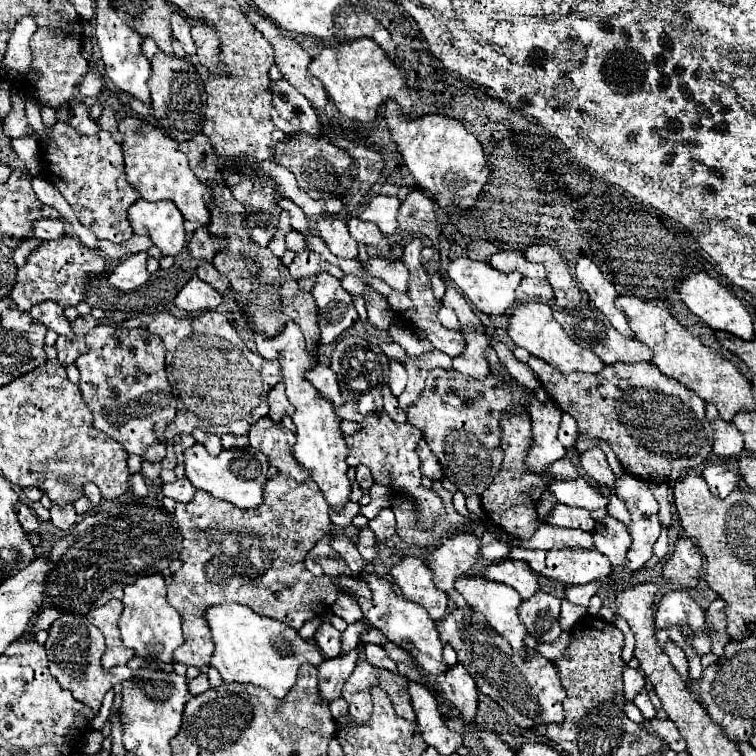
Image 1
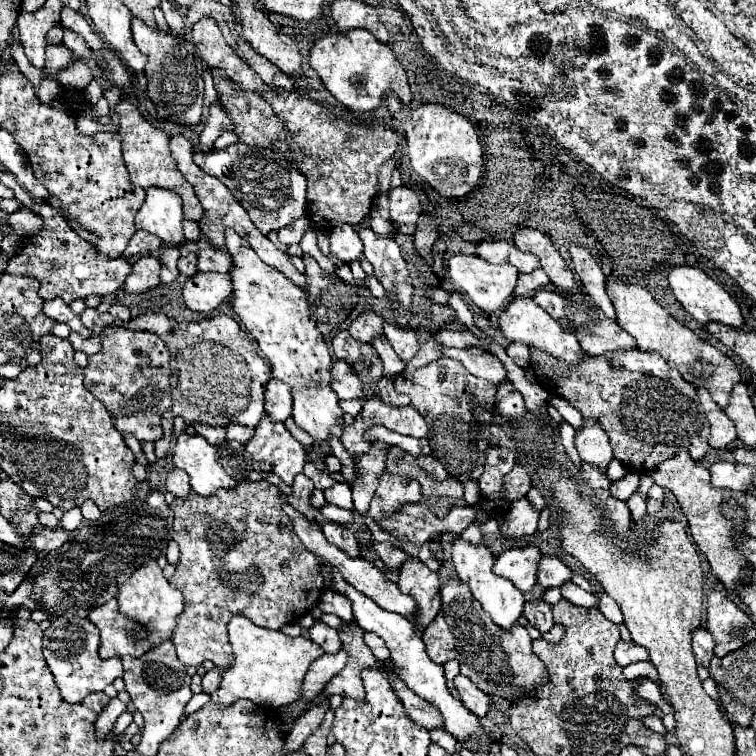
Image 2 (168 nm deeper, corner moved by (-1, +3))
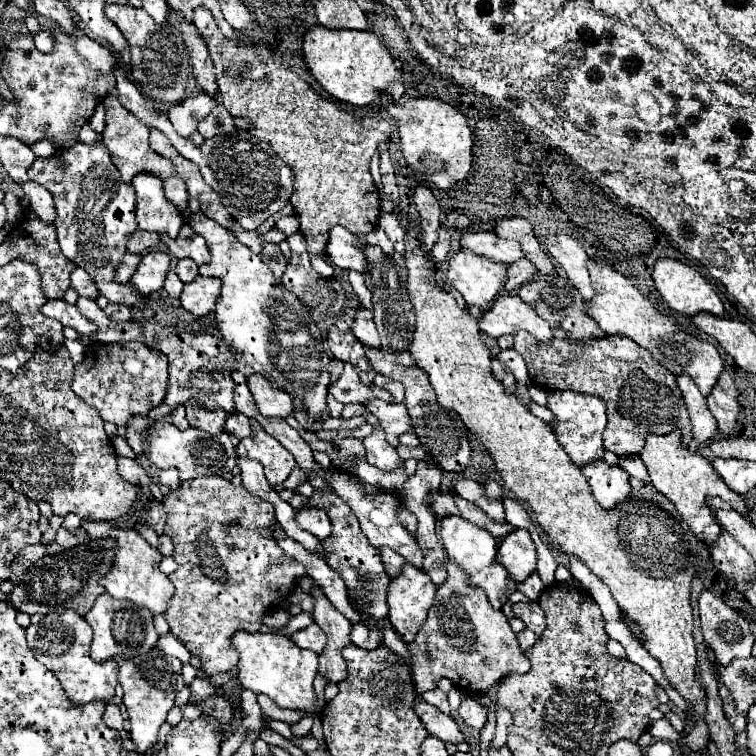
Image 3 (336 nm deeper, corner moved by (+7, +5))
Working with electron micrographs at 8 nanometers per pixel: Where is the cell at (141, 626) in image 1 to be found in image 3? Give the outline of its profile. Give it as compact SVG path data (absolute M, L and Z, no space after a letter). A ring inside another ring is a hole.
M83 519L81 527L89 533L91 539L99 539L99 537L113 537L117 541L117 557L115 557L115 565L111 569L111 573L107 577L103 577L103 581L99 581L105 591L119 601L131 601L137 607L147 607L153 615L165 613L169 607L169 601L173 597L173 585L167 579L165 573L159 571L159 561L161 561L161 553L159 549L153 549L137 531L125 531L125 529L115 529L105 521L91 521L91 519Z

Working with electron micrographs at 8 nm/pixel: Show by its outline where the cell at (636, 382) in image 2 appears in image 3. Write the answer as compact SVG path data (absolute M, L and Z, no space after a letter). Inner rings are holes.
M519 331L515 335L515 351L525 359L531 383L543 391L575 391L585 395L597 395L607 403L607 427L603 433L603 445L617 457L641 455L645 439L649 435L665 435L675 429L681 431L683 445L691 447L691 421L677 385L677 377L663 369L647 349L639 347L627 337L603 337L591 341L561 341L551 345L537 341L531 333Z

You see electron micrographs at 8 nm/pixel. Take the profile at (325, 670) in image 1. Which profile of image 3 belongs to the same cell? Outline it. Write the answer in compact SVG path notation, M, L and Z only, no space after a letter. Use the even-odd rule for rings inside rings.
M303 717L295 725L291 725L291 731L293 731L295 737L305 737L311 731L311 725L313 725L313 719L311 717Z

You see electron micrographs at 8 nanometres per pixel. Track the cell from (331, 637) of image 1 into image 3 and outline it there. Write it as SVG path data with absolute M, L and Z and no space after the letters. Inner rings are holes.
M313 623L313 625L309 625L309 627L301 629L301 631L295 631L295 633L291 635L291 641L293 641L295 645L303 647L303 649L311 649L311 651L315 651L315 653L321 653L321 651L325 649L327 637L325 637L323 629Z

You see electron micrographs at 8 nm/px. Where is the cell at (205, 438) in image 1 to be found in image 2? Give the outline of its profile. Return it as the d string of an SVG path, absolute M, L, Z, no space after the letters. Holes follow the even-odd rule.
M193 423L193 429L199 433L199 435L203 435L211 445L215 445L215 443L223 443L225 441L225 427L211 427L211 425L205 425L205 423Z

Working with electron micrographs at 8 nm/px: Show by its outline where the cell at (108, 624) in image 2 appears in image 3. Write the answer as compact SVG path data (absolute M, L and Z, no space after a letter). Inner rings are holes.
M103 593L97 597L95 605L87 611L85 615L87 623L93 629L93 643L91 643L91 659L101 663L111 657L121 657L121 659L131 659L147 653L149 649L155 647L159 635L153 627L153 615L147 609L137 609L127 601L115 601L109 593Z

